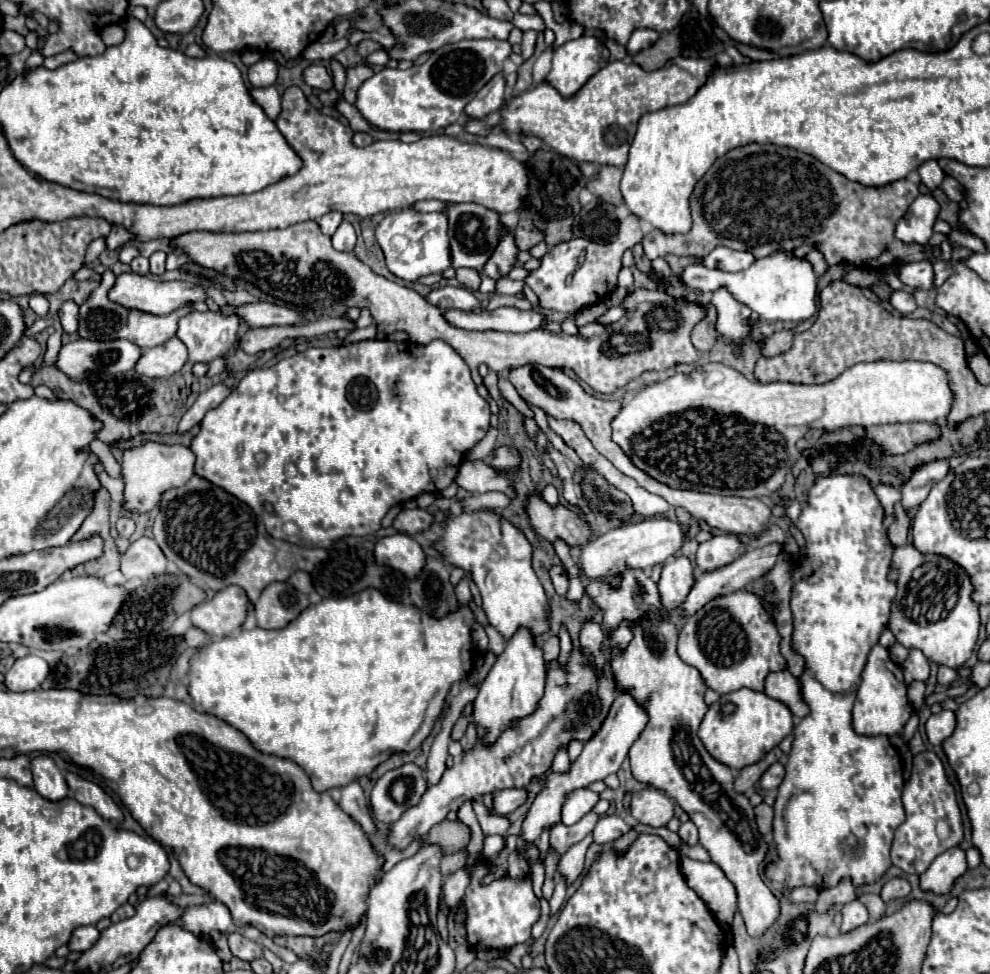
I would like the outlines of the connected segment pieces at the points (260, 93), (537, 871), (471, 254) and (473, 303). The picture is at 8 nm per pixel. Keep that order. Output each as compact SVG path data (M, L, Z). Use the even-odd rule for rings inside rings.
M274 86L252 88L250 94L264 108L264 112L266 112L268 118L278 118L278 114L280 114L280 94L278 94L278 90Z
M538 862L530 868L530 878L532 878L532 884L534 884L534 892L540 898L542 896L542 882L544 882L544 864L542 862Z
M452 204L446 210L446 214L450 218L448 236L450 236L450 250L452 250L452 266L474 268L478 270L478 274L482 274L484 262L488 262L492 250L496 250L496 242L500 242L500 234L504 234L504 230L510 232L510 228L500 220L498 212L484 208L480 204Z
M444 286L438 290L432 290L426 296L428 302L432 302L434 306L438 306L440 310L450 310L450 308L458 308L458 310L478 310L482 306L482 302L472 294L472 290L468 288L454 288L454 286Z

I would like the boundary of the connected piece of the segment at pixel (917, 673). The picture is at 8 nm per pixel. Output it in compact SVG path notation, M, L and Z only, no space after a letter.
M910 650L910 656L908 660L902 664L902 670L904 670L904 678L906 682L914 682L914 680L920 680L920 682L926 682L928 676L930 676L930 666L928 666L928 658L924 662L924 654L920 650Z

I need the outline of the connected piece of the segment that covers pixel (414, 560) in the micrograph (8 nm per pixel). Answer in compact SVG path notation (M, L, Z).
M394 534L380 540L374 548L374 556L378 564L400 570L410 580L416 578L420 570L424 570L424 558L426 558L420 544L406 534Z

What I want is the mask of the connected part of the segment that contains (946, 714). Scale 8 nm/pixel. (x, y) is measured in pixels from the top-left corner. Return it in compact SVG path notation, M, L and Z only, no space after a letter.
M942 710L940 714L932 714L926 722L926 736L930 744L942 744L956 728L956 716L952 710Z

